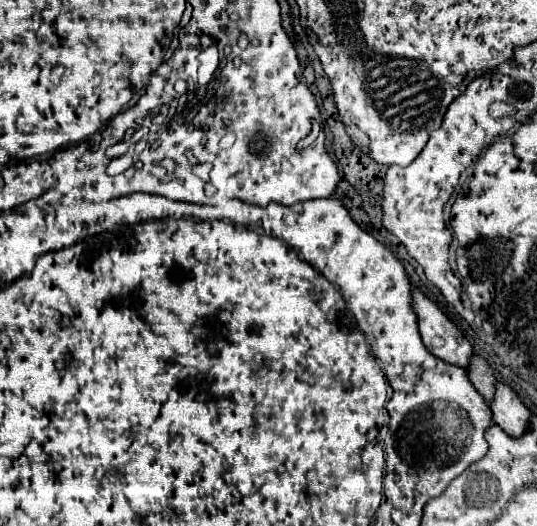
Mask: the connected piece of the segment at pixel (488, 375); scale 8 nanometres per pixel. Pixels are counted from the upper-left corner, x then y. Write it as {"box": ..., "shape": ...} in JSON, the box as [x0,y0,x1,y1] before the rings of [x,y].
{"box":[468,353,496,403],"shape":[[[476,353],[470,357],[468,377],[470,377],[472,385],[476,387],[476,391],[486,399],[486,403],[490,403],[490,397],[494,397],[496,377],[494,377],[494,373],[492,373],[492,369],[484,357],[480,357]]]}

